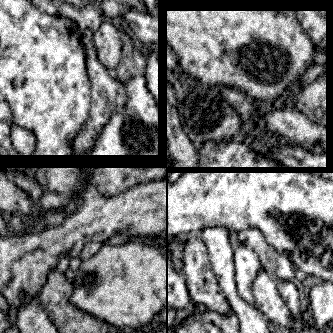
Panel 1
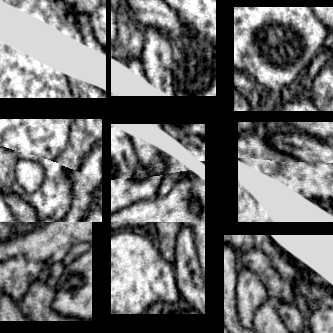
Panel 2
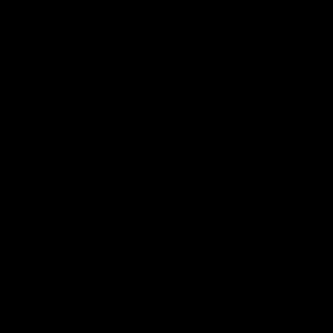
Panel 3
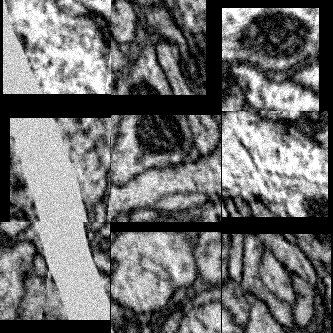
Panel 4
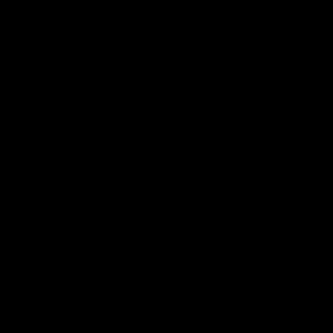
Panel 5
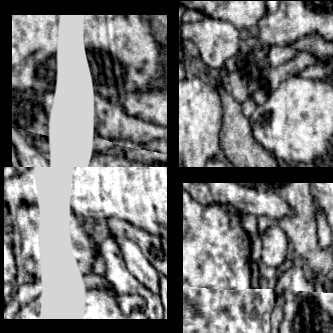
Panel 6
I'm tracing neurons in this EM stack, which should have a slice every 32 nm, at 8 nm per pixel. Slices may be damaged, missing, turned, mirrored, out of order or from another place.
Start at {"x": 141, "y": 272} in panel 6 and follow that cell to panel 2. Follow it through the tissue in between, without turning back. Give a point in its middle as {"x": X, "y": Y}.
{"x": 269, "y": 327}

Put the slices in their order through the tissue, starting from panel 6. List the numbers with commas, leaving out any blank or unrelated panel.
6, 4, 1, 2

